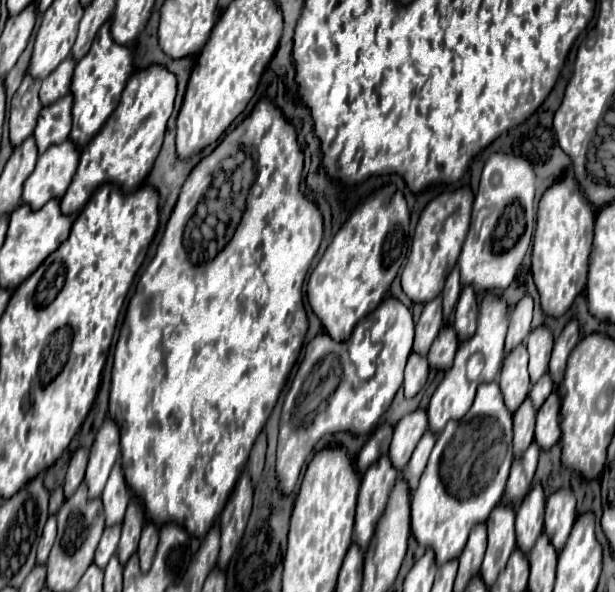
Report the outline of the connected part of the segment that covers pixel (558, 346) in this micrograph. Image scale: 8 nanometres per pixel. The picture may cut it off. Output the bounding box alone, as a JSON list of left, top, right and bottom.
[550,318,580,384]

